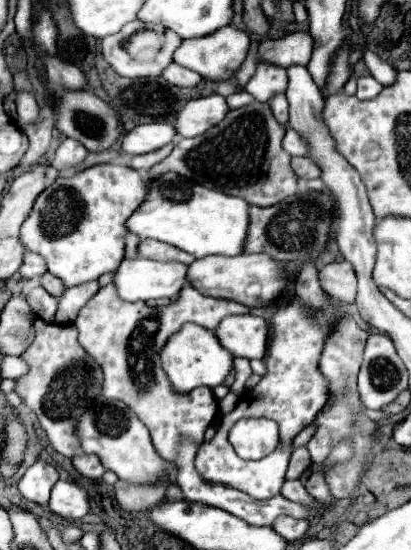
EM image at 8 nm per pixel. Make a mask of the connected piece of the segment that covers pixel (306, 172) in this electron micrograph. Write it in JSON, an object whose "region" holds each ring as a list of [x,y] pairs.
{"region":[[[291,158],[291,168],[293,168],[295,176],[301,180],[321,176],[321,170],[317,170],[317,166],[313,166],[313,162],[309,162],[309,158]]]}

